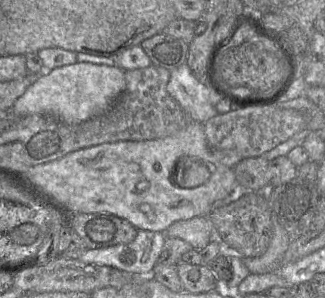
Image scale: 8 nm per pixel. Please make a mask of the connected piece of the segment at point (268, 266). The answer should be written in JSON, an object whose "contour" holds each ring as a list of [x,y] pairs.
{"contour":[[[271,208],[271,221],[273,225],[273,236],[266,252],[253,258],[242,258],[251,274],[265,274],[278,272],[283,264],[284,254],[291,242],[287,231],[279,223]]]}

